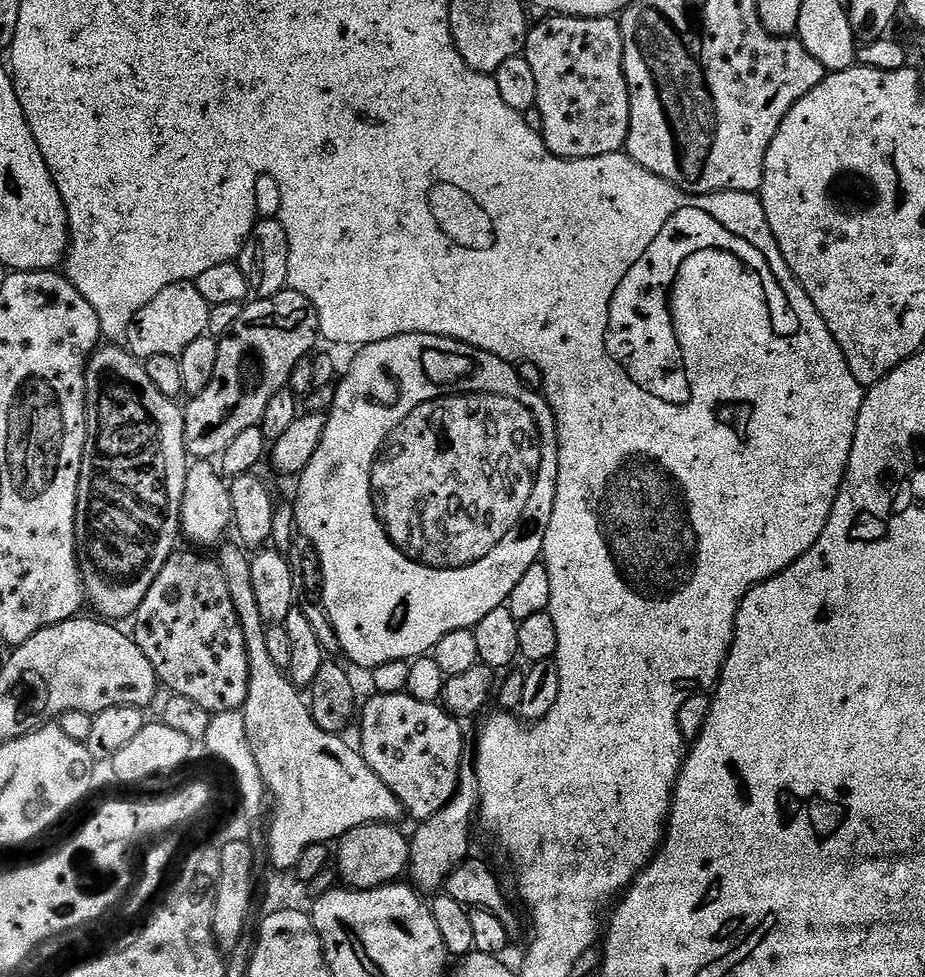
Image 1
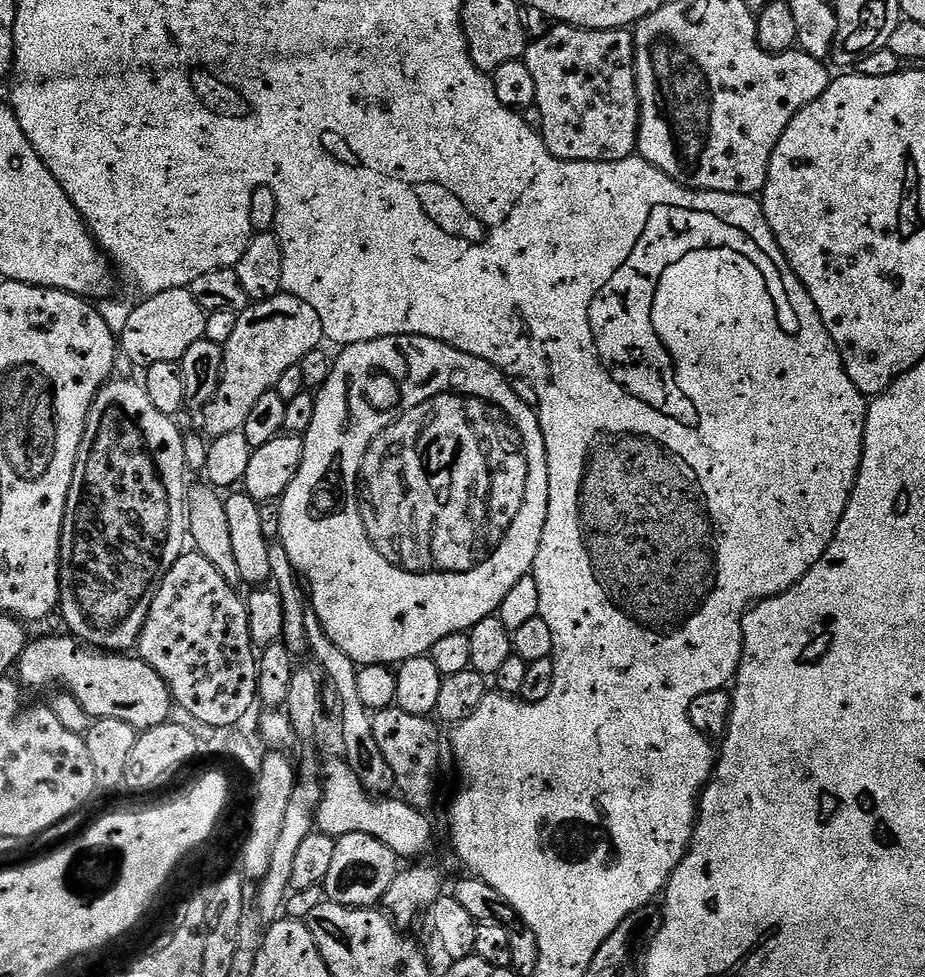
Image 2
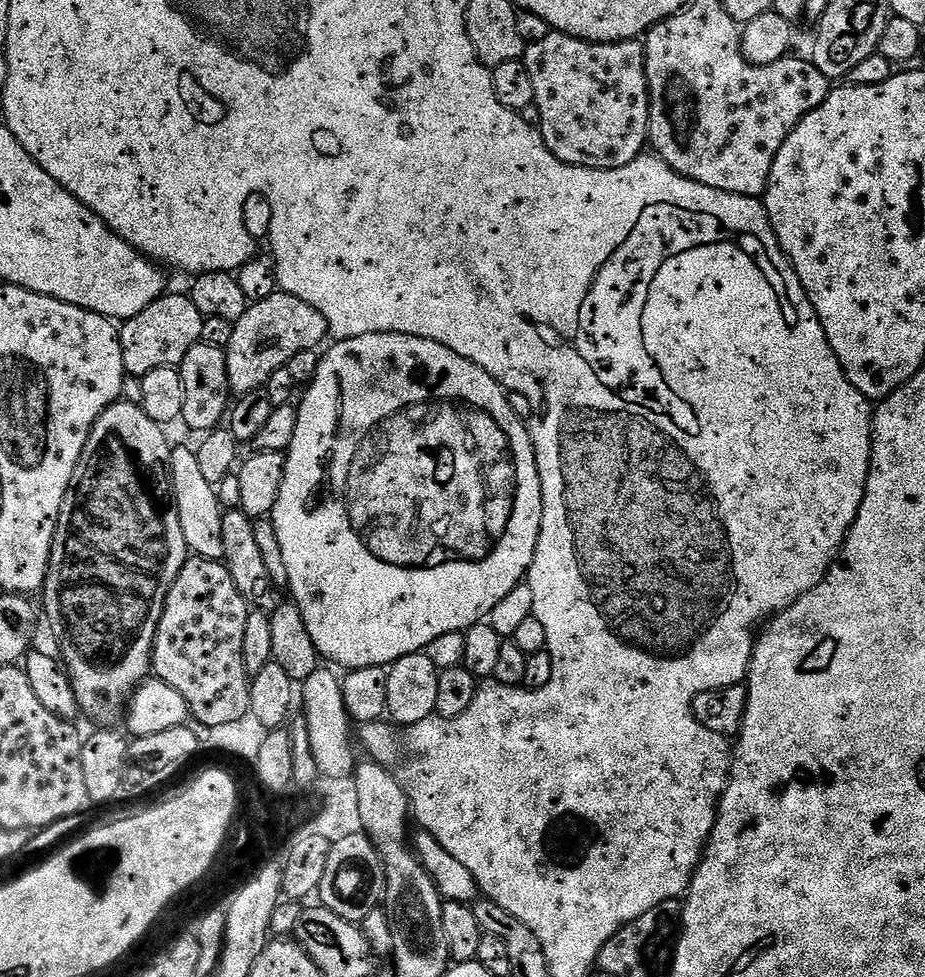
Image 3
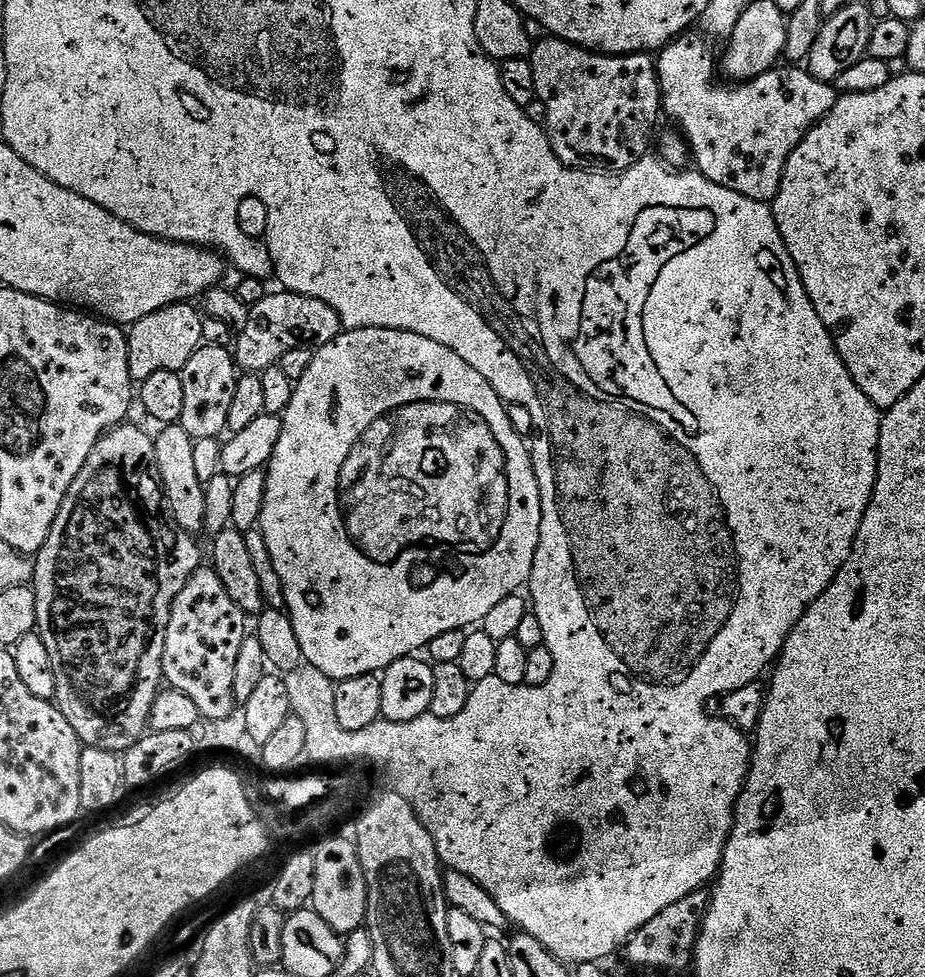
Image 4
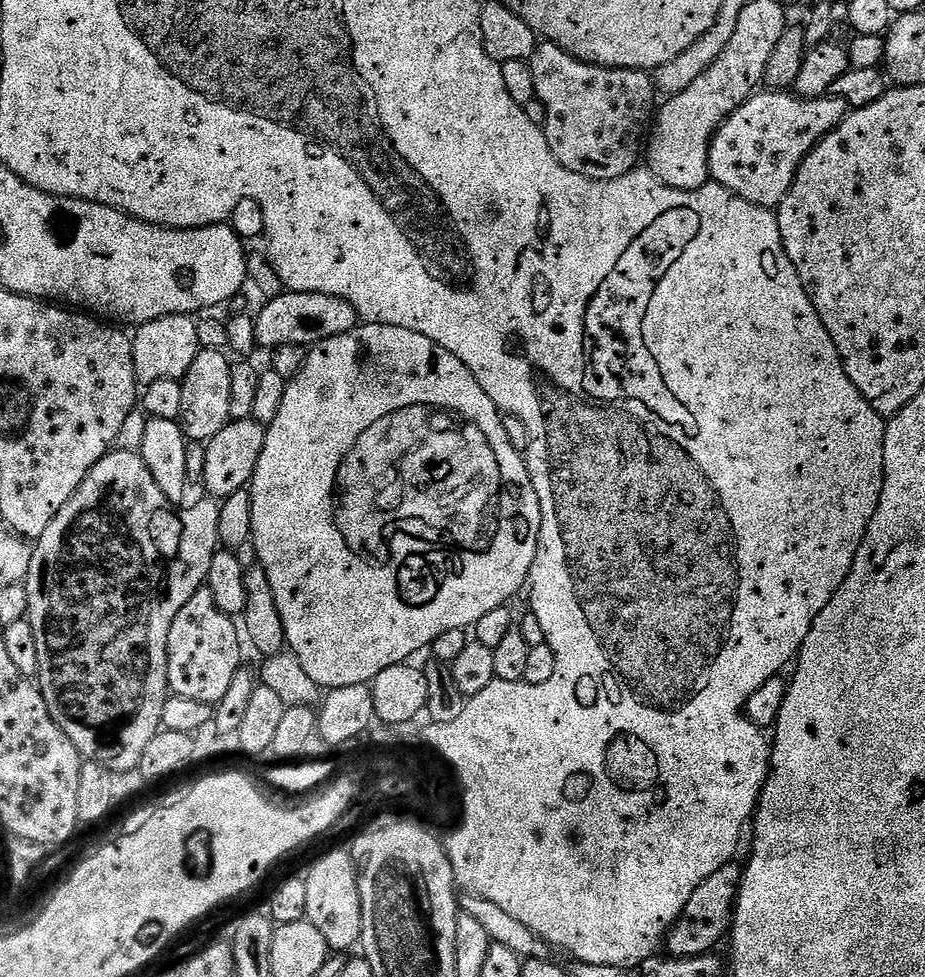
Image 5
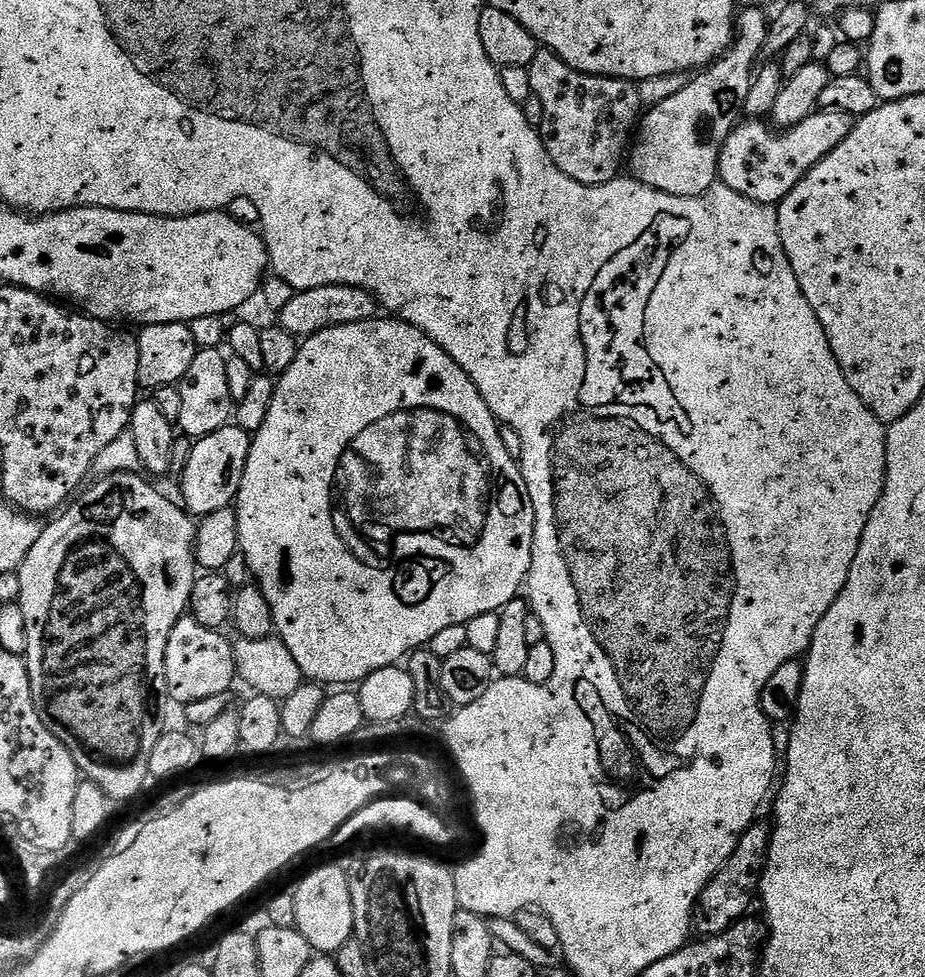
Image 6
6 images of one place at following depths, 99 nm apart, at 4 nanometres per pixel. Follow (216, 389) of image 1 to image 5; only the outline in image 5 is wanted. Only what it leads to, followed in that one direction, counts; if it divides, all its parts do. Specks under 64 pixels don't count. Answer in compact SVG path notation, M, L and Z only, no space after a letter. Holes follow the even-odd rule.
M289 292L276 294L260 313L255 313L256 343L261 349L271 350L286 344L311 346L321 344L326 338L346 334L358 327L358 317L354 306L342 298L330 294L310 294L309 292Z

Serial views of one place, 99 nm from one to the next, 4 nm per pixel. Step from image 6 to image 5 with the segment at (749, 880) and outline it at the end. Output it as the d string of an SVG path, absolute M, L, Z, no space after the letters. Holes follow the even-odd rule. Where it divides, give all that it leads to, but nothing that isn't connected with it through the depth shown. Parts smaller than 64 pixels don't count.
M733 862L722 866L694 894L690 894L690 902L686 902L686 910L682 910L679 920L666 933L667 955L672 958L694 958L707 956L717 951L720 943L725 943L732 930L732 913L736 910L736 899L740 893L740 883L744 877L744 869Z

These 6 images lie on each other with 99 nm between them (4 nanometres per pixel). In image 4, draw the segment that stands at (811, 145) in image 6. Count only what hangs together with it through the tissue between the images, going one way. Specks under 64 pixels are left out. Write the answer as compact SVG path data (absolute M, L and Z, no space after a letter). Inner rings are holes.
M685 34L679 36L676 40L670 41L665 48L660 49L658 55L655 57L656 77L660 80L660 99L662 101L663 115L665 117L673 116L673 118L680 123L678 128L689 146L690 156L694 161L695 171L701 172L710 182L714 182L718 186L726 186L726 190L734 190L746 198L771 202L775 200L776 195L778 194L780 183L782 182L784 171L786 170L786 162L790 158L790 154L794 154L798 142L802 142L802 138L806 138L808 131L810 131L810 129L822 118L826 118L830 114L830 110L834 110L834 106L838 99L835 83L814 78L812 73L804 66L777 66L771 68L770 71L766 74L762 74L758 78L743 81L739 86L733 86L728 82L723 82L724 84L716 84L716 72L718 76L718 60L717 57L716 60L712 57L711 46L713 47L713 45L709 43L703 35L700 35L701 37L692 35L693 34Z

